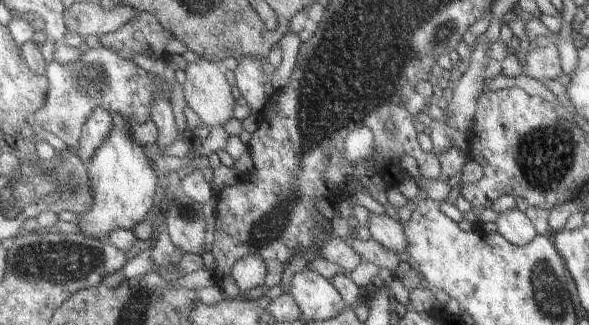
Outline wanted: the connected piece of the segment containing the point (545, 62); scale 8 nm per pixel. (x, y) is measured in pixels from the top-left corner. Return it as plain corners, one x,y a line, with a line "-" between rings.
548,43
545,48
529,48
523,52
525,56
523,56
523,62
520,64
521,67
523,66
523,75
531,76
531,78
535,79
556,79
563,74
559,51
554,43

